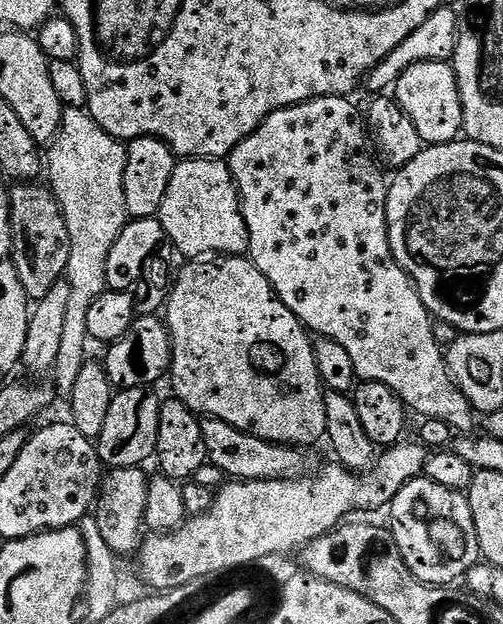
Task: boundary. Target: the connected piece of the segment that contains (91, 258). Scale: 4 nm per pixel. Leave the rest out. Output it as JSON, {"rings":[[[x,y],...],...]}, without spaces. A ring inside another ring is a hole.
{"rings":[[[65,109],[60,130],[46,150],[46,182],[58,200],[66,220],[66,232],[70,232],[70,260],[66,275],[70,284],[70,304],[66,308],[58,360],[50,371],[51,377],[56,377],[57,395],[64,400],[71,399],[74,383],[78,381],[86,361],[84,349],[90,346],[86,316],[94,300],[109,289],[106,264],[110,260],[110,248],[114,248],[114,240],[122,236],[130,221],[124,191],[127,163],[127,145],[103,130],[88,115],[87,109]]]}

